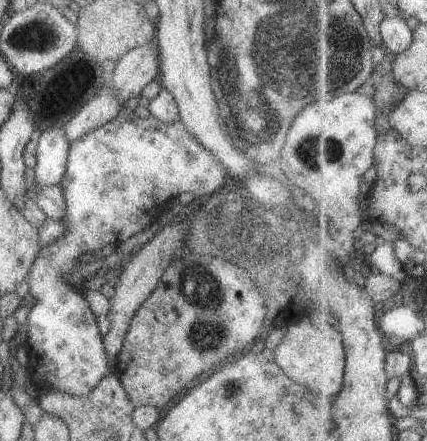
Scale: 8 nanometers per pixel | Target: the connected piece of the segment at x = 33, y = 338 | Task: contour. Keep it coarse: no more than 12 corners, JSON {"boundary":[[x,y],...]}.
{"boundary":[[119,115],[69,144],[65,234],[25,279],[26,371],[85,396],[110,373],[77,257],[226,171],[180,119]]}

